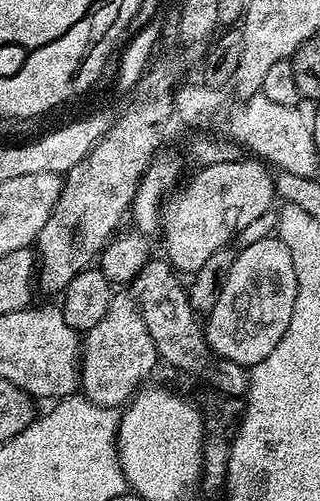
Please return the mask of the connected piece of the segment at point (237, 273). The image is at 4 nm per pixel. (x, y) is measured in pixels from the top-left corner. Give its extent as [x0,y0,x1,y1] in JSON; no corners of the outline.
[205,235,296,366]

